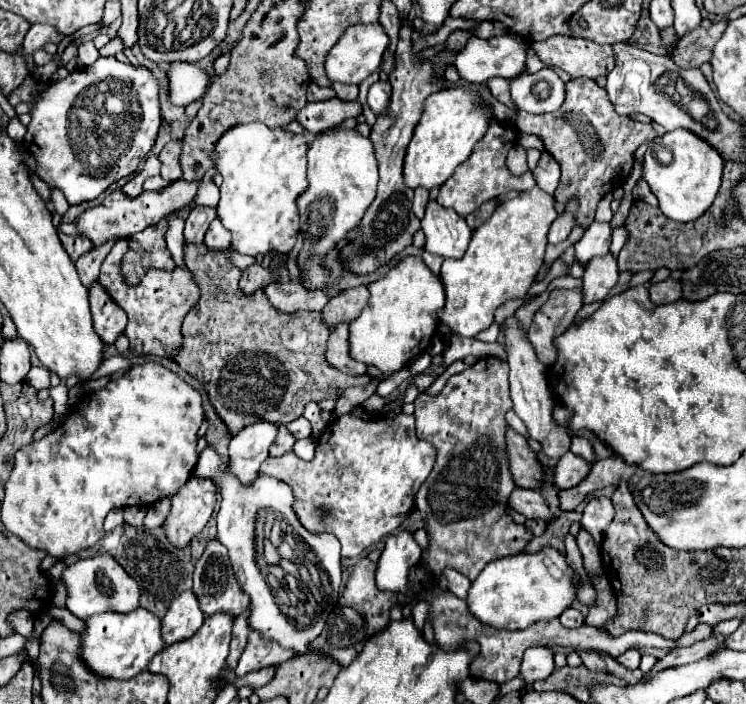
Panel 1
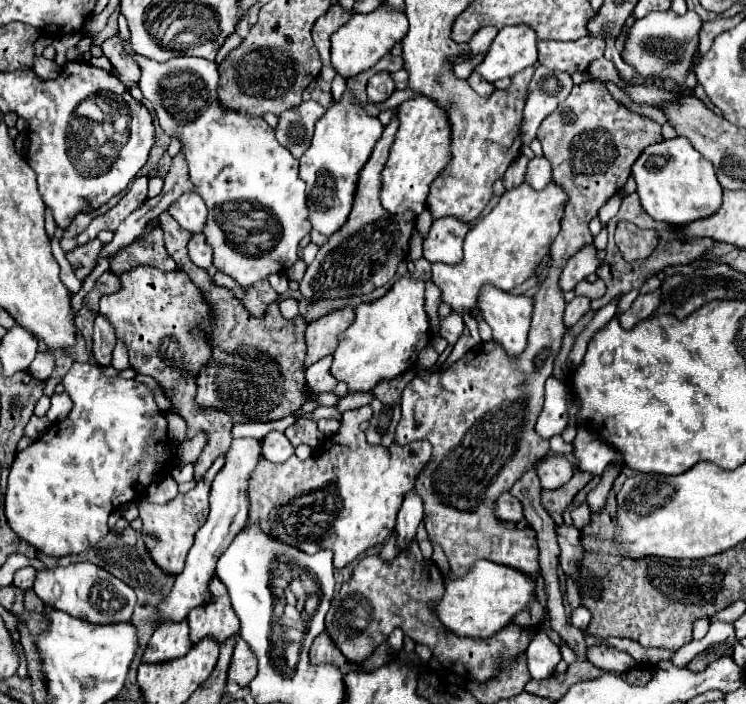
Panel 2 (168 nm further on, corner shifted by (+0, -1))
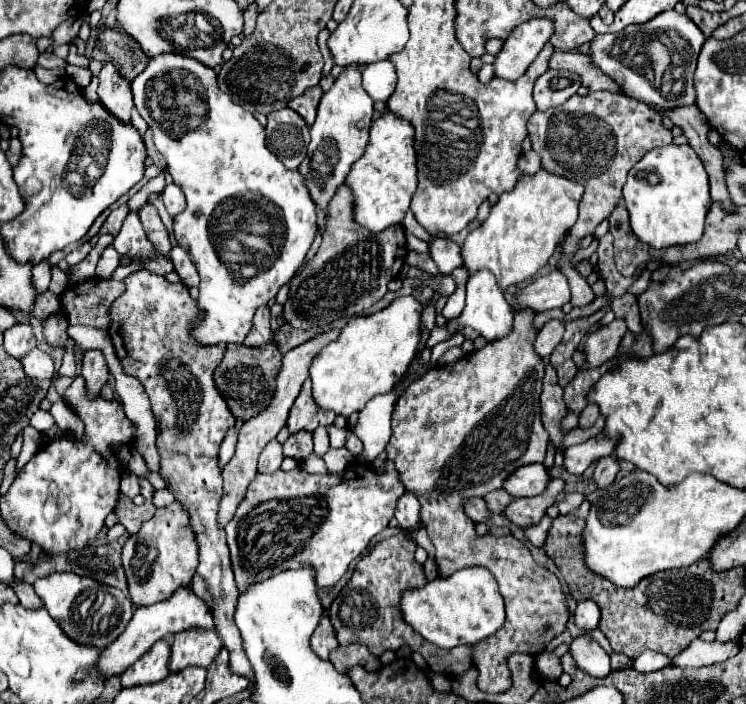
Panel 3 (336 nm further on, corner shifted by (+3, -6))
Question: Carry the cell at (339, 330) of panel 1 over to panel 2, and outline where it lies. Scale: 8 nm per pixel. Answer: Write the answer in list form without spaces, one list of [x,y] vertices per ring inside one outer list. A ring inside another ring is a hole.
[[[326,356],[306,370],[306,390],[310,390],[310,394],[314,394],[314,396],[332,392],[338,398],[344,398],[348,394],[348,390],[346,390],[344,382],[338,382],[330,374],[330,364],[332,364],[332,356]]]

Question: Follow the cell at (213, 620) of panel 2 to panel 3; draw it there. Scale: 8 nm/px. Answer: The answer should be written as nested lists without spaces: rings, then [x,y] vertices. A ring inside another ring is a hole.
[[[191,627],[173,635],[171,645],[171,671],[181,671],[189,665],[209,667],[215,655],[219,655],[223,647],[221,637],[213,629]]]

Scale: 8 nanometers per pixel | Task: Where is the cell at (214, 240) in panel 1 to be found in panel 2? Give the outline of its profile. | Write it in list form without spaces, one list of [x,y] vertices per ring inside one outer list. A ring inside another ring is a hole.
[[[194,234],[190,238],[188,254],[190,254],[190,260],[202,270],[208,270],[212,266],[212,248],[206,244],[204,234]]]

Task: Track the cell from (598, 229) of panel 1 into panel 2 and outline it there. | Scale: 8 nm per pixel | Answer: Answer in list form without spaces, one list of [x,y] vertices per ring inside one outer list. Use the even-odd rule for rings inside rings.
[[[586,246],[584,250],[580,250],[576,256],[570,258],[570,262],[564,266],[562,274],[560,274],[560,290],[568,292],[574,290],[574,286],[584,280],[586,276],[594,274],[598,268],[598,260],[596,260],[596,248],[594,246]]]

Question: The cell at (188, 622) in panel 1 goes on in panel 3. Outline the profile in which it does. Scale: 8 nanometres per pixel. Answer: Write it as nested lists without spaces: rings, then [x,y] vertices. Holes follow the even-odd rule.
[[[157,641],[145,655],[139,657],[121,677],[123,687],[131,685],[145,685],[161,681],[169,675],[169,659],[171,659],[171,645],[169,641]]]

